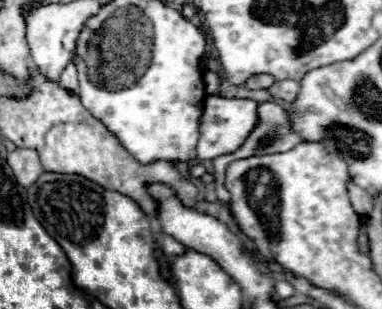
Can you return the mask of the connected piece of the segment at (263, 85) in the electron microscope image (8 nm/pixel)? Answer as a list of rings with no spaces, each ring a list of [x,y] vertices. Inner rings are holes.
[[[253,75],[247,81],[247,89],[269,89],[275,83],[275,79],[271,79],[271,75]]]

